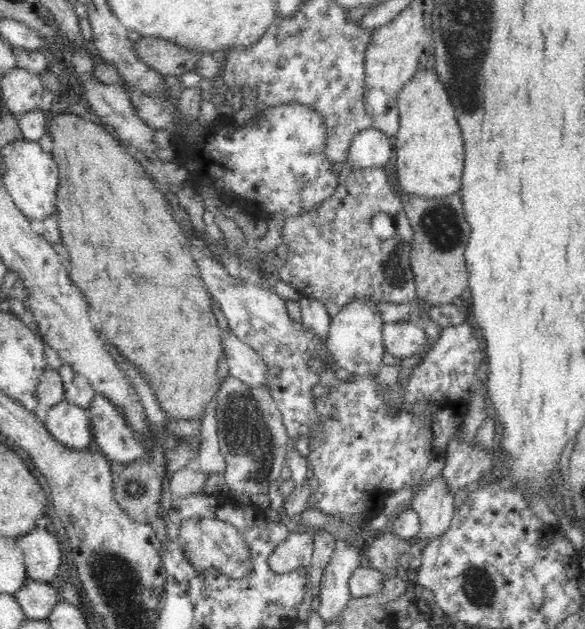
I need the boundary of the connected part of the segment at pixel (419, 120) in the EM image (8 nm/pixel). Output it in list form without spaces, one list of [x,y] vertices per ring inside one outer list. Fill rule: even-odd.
[[[434,66],[417,71],[397,94],[400,124],[395,135],[397,185],[406,196],[445,197],[461,189],[465,144],[453,104]]]

